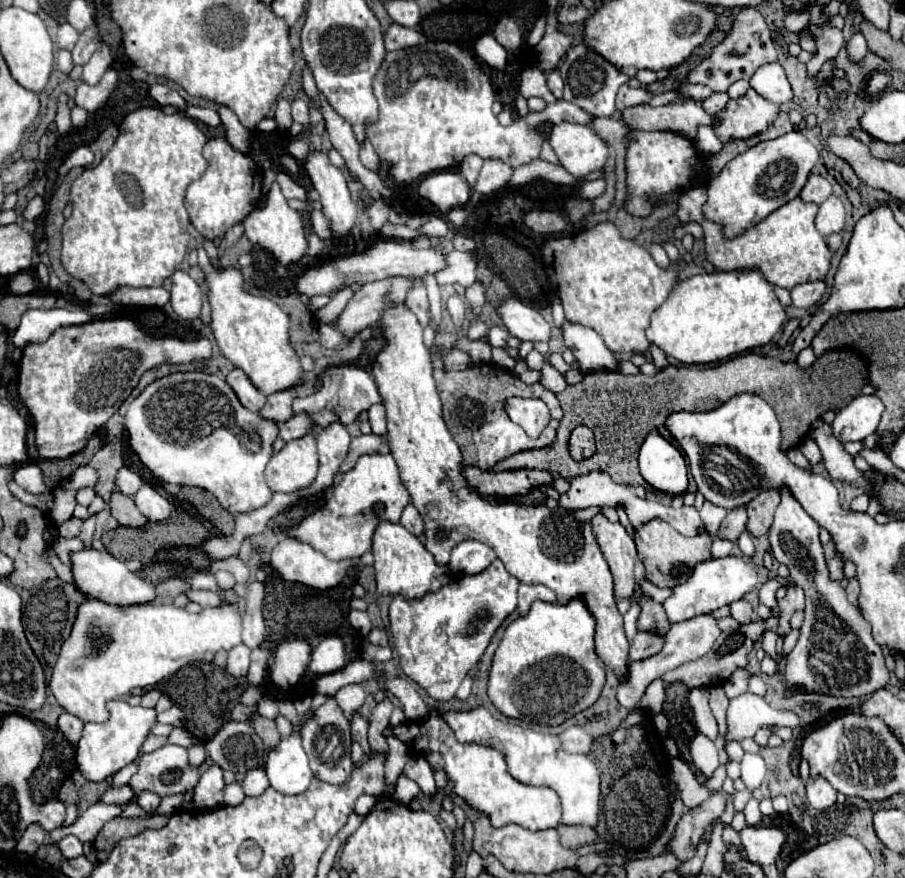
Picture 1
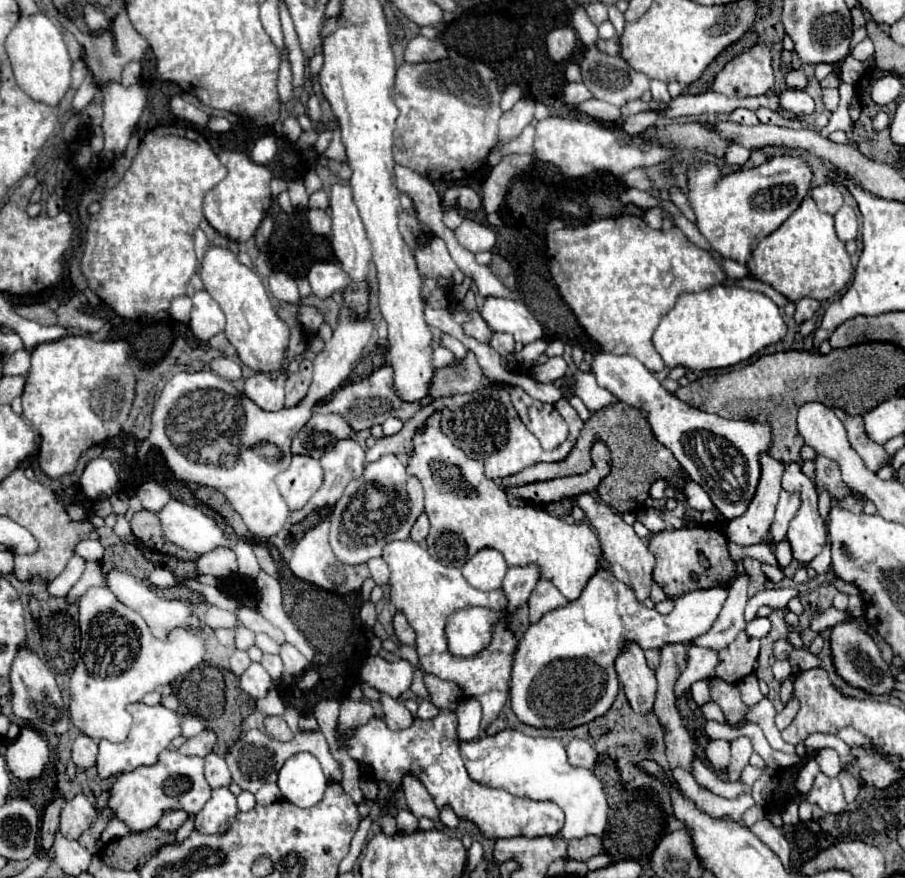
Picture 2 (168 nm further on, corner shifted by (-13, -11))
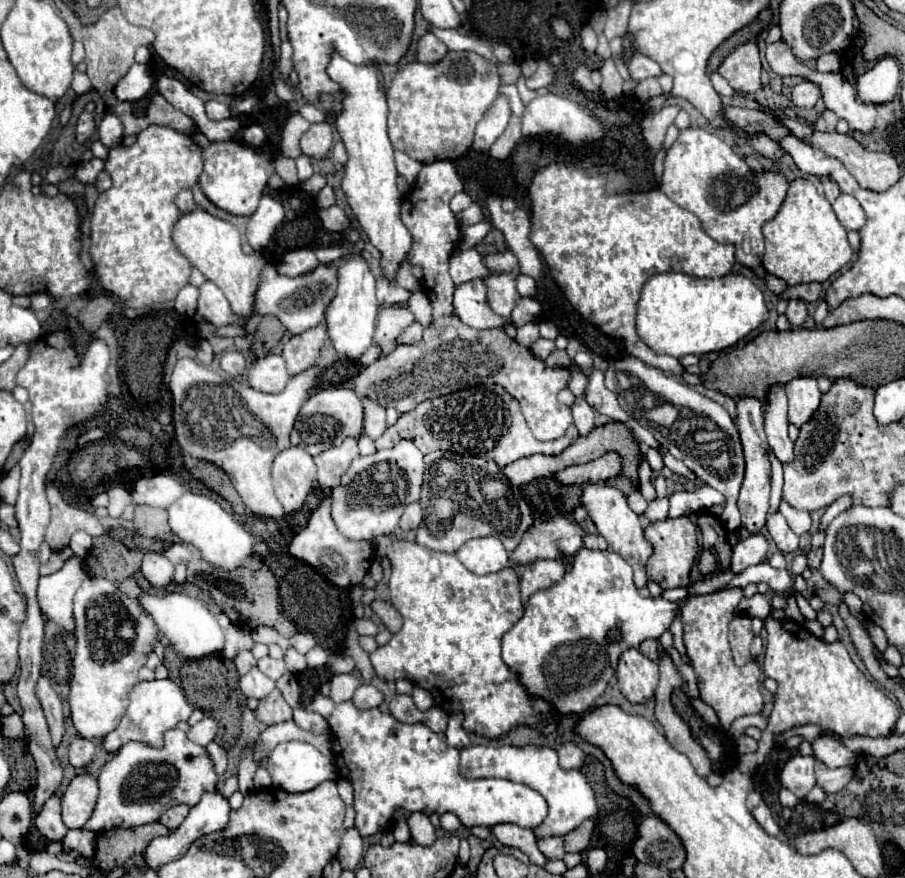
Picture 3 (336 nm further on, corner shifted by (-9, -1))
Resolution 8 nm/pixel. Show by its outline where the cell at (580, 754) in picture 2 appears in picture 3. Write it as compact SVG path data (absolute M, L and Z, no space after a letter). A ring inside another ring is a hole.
M571 742L563 744L557 750L557 754L559 754L559 766L563 770L579 770L581 764L583 764L583 758L585 758L583 750L577 744L571 744Z

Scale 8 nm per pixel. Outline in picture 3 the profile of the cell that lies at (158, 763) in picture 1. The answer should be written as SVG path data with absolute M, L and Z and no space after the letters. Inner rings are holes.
M179 728L167 732L163 748L153 748L145 742L127 742L103 766L99 774L99 800L83 830L99 834L111 828L137 828L157 822L159 816L175 804L195 806L203 792L217 790L217 782L219 776L207 750L191 742Z

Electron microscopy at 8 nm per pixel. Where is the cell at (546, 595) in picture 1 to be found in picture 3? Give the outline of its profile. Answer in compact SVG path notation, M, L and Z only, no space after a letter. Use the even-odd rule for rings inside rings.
M535 560L525 566L521 576L521 600L527 604L531 592L537 592L539 588L547 588L547 584L555 584L555 580L563 578L563 564L557 560Z

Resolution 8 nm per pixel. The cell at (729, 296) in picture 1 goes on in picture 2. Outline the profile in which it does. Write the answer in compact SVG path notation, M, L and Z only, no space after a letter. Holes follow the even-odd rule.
M719 284L709 290L695 292L691 296L681 296L675 308L669 314L665 314L665 318L657 326L653 334L653 346L663 356L667 368L683 366L689 370L717 370L717 368L729 368L749 360L759 350L783 340L785 334L787 334L787 324L781 316L779 306L771 298L767 298L761 292L751 292L739 286Z

